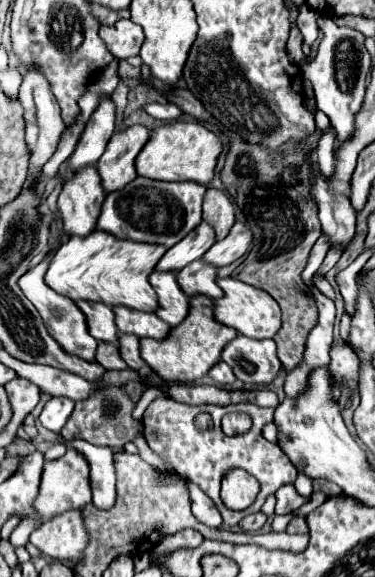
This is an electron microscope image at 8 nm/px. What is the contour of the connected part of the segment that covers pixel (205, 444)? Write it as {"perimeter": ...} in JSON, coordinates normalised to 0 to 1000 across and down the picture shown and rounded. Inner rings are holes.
{"perimeter":[[[419,688],[403,695],[403,702],[392,705],[387,719],[381,719],[381,757],[392,764],[392,771],[429,789],[472,820],[488,820],[493,827],[504,827],[520,841],[531,841],[579,875],[600,910],[632,910],[648,896],[680,889],[696,882],[696,875],[707,872],[707,865],[717,858],[728,858],[749,841],[771,841],[792,830],[797,816],[776,806],[771,792],[744,778],[739,768],[717,768],[701,754],[696,744],[707,733],[728,730],[728,709],[701,709],[685,705],[675,698],[632,698],[632,702],[611,702],[611,705],[579,705],[579,702],[536,702],[536,705],[509,705],[509,702],[488,702],[472,698],[461,692],[440,692],[440,688]],[[616,712],[648,712],[664,716],[675,723],[675,740],[669,747],[659,747],[653,754],[600,754],[589,747],[589,723],[600,716]],[[531,716],[557,716],[568,723],[568,740],[563,744],[525,744],[520,737],[520,723]],[[621,809],[643,809],[653,813],[664,823],[685,827],[696,837],[696,854],[685,858],[680,872],[648,886],[616,886],[611,879],[595,875],[589,861],[584,861],[584,841],[595,823],[621,813]]]}

